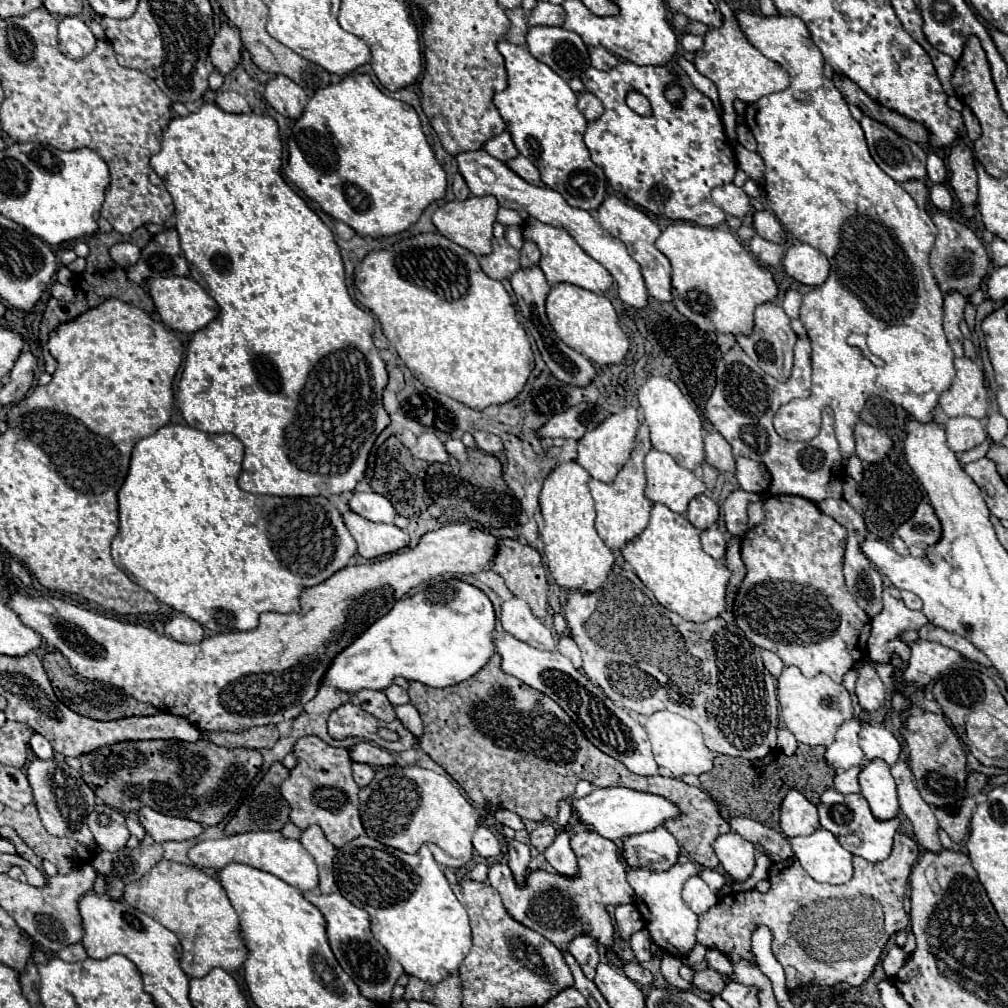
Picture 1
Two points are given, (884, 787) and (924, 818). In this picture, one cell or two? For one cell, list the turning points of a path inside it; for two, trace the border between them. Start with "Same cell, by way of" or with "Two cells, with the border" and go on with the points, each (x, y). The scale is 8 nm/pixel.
Two cells, with the border (891, 766), (891, 774), (892, 777), (894, 777), (895, 779), (895, 784), (897, 787), (897, 798), (900, 806), (901, 815)

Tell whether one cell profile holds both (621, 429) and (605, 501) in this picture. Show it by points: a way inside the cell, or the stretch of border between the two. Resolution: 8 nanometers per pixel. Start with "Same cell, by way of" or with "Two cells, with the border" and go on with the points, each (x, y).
Two cells, with the border (591, 478), (602, 483), (613, 483), (621, 468), (624, 467), (631, 457), (640, 419)

